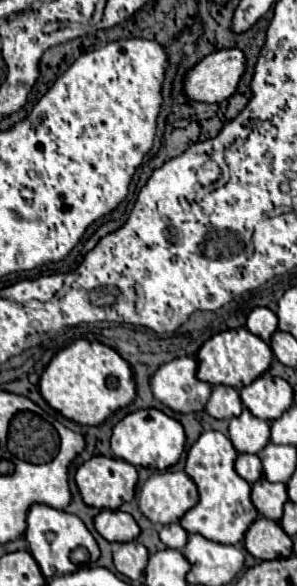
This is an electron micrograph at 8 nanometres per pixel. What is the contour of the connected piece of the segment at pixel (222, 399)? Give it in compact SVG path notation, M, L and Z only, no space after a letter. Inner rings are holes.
M215 385L205 411L215 419L239 417L243 411L243 405L241 405L237 389L227 387L227 385Z

